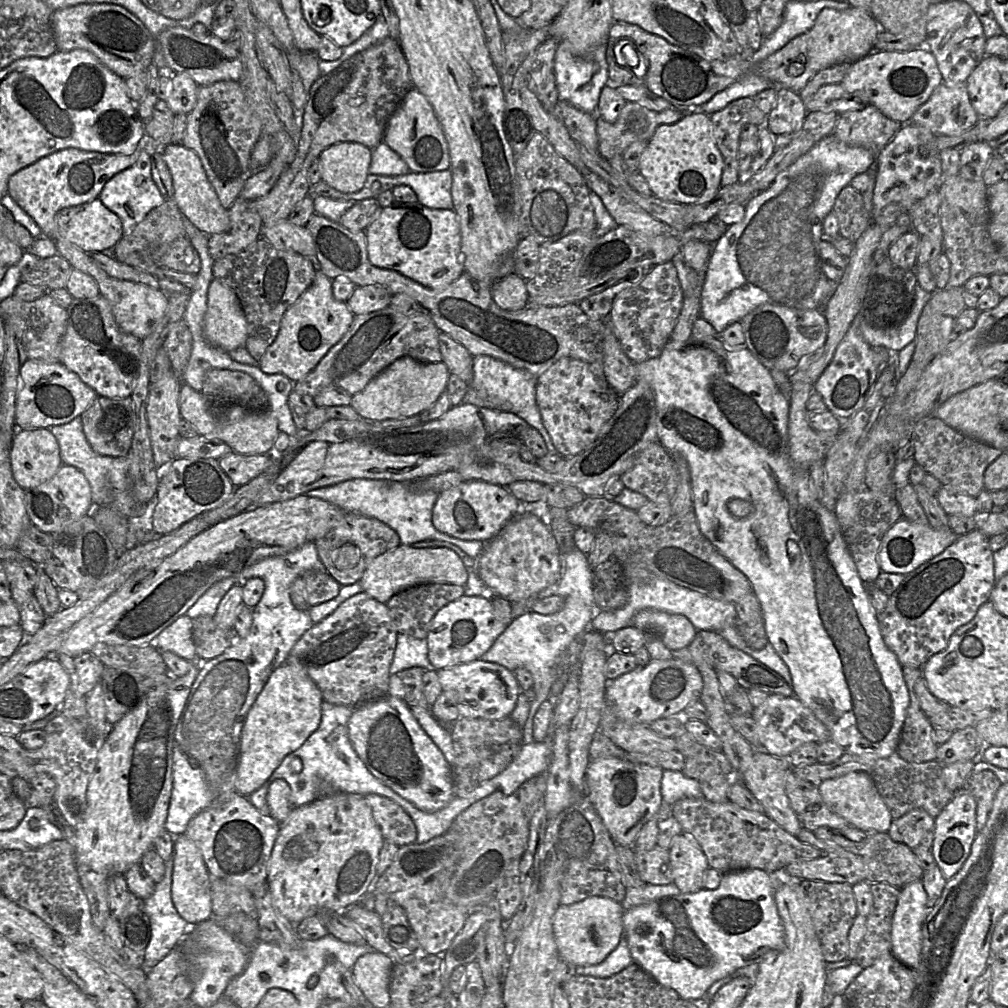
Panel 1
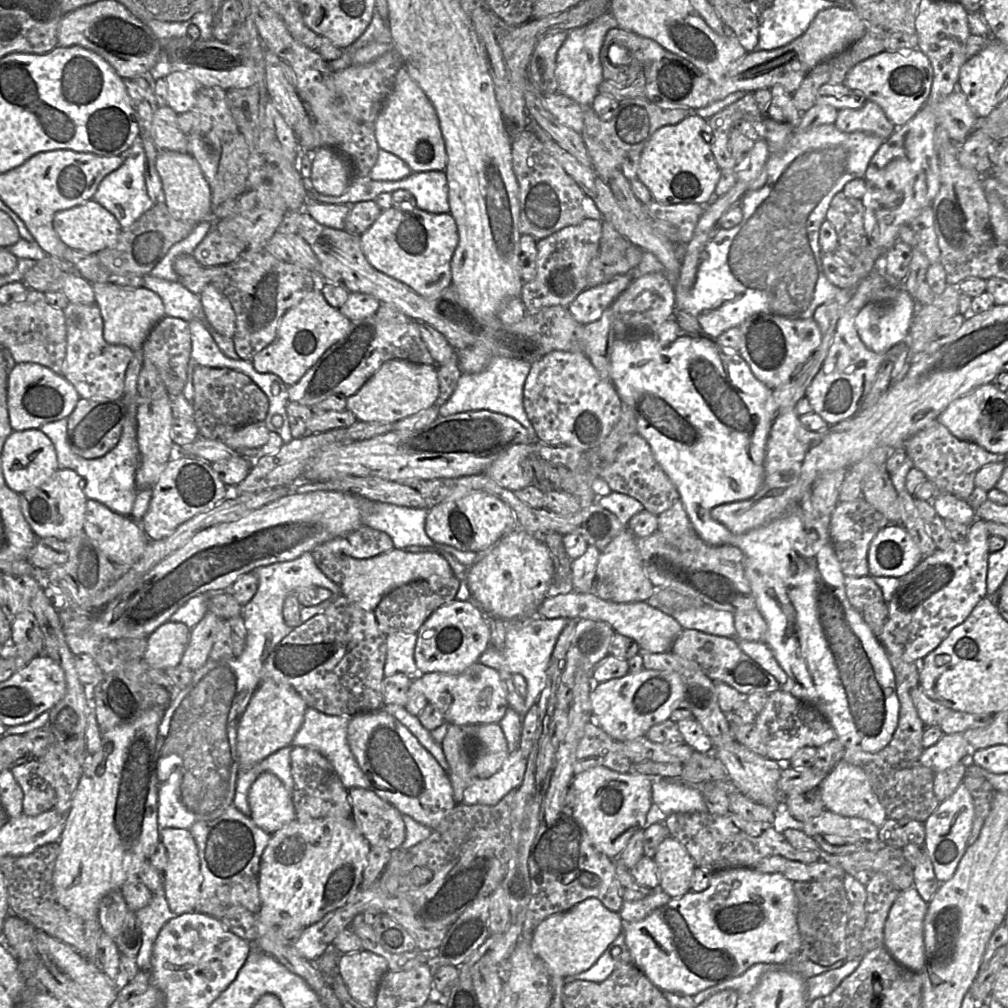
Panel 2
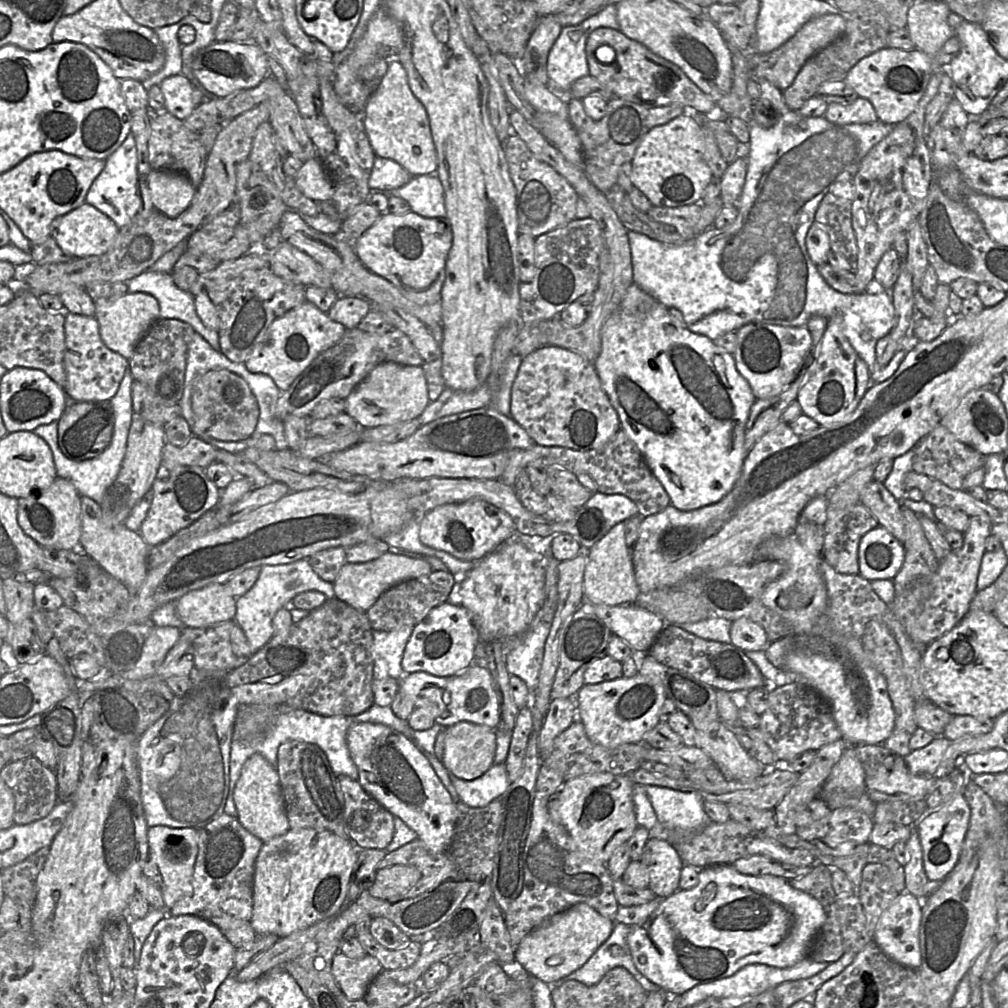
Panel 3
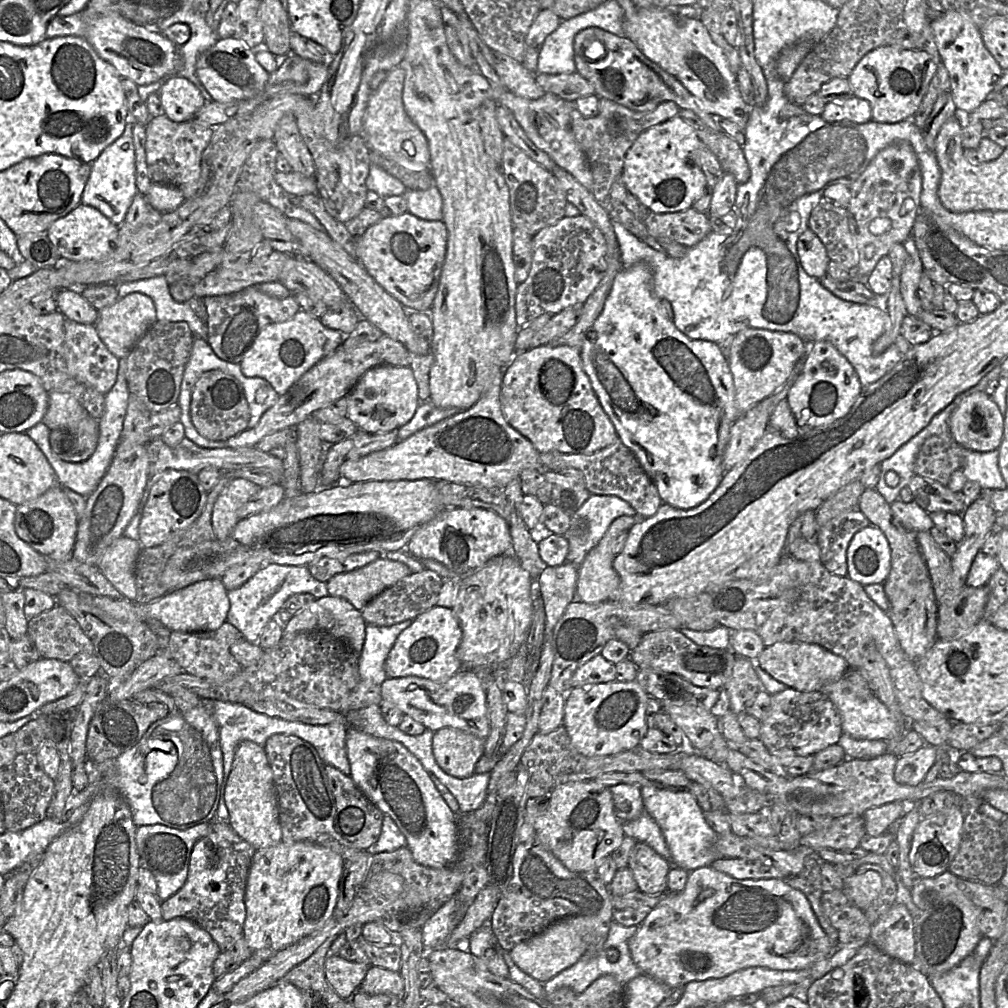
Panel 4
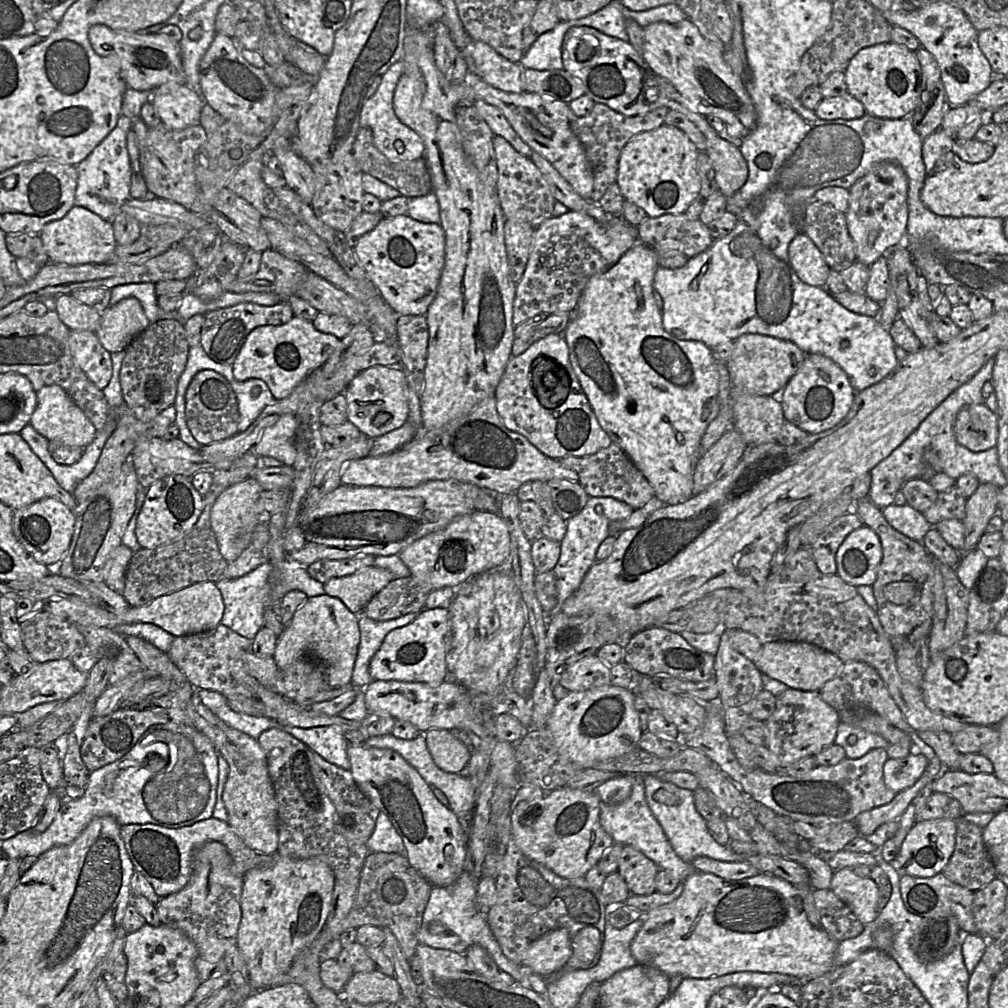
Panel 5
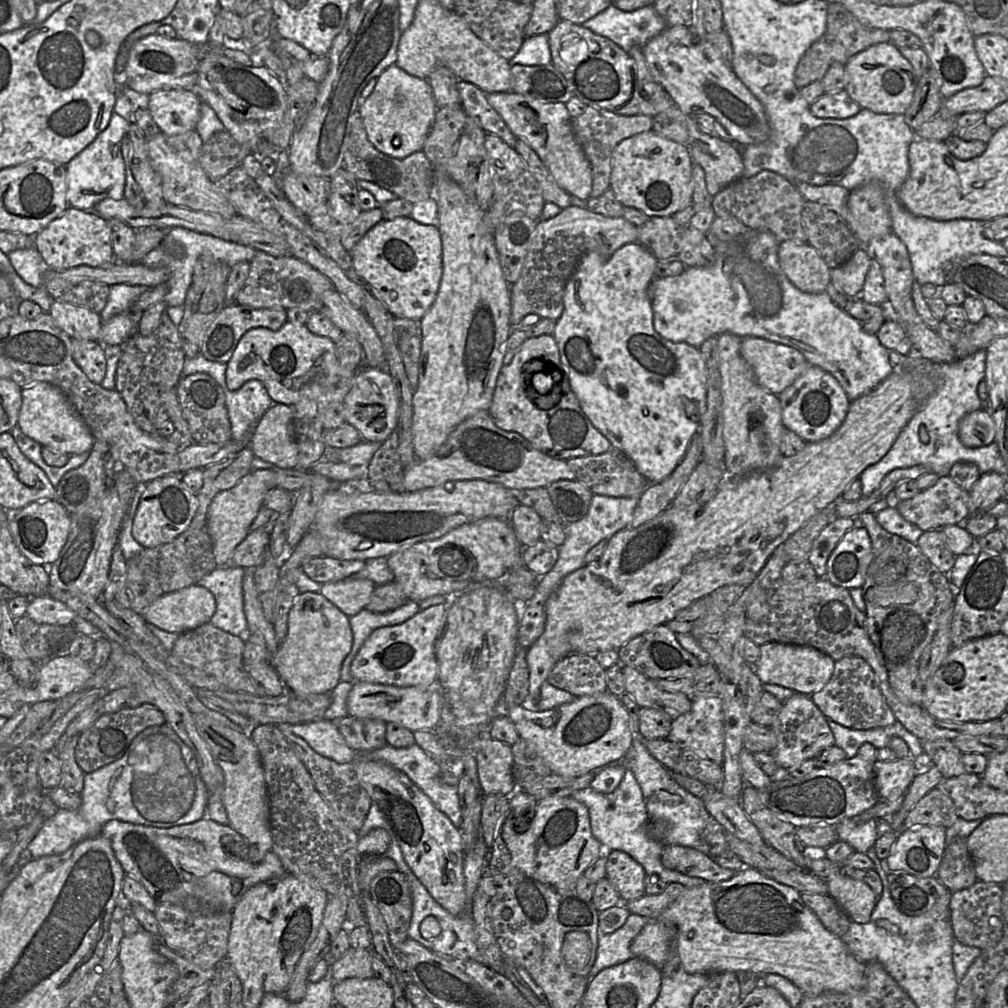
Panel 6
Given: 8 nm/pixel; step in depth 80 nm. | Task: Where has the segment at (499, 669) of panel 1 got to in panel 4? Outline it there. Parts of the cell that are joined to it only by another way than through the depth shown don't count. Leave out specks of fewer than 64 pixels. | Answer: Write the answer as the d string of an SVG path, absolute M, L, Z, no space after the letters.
M460 670L446 681L432 681L417 676L387 678L381 684L382 702L392 703L398 707L404 715L412 717L423 724L427 730L436 731L441 728L456 728L463 730L485 740L489 735L489 721L487 718L487 695L481 677L474 671Z

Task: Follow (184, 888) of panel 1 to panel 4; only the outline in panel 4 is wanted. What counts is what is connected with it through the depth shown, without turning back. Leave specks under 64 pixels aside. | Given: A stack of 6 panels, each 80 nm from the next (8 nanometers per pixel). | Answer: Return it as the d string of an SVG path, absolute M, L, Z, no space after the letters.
M202 823L185 830L162 824L141 825L136 829L136 846L140 867L151 872L157 883L156 895L164 900L175 894L186 882L192 849L195 843L208 835L211 823Z

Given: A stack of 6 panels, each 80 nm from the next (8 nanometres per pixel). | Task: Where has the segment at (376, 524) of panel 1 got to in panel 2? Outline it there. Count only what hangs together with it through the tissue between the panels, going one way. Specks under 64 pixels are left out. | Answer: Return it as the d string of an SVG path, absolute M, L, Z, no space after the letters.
M362 525L352 532L317 545L312 555L321 572L340 585L353 559L372 558L393 548L393 540L387 533Z

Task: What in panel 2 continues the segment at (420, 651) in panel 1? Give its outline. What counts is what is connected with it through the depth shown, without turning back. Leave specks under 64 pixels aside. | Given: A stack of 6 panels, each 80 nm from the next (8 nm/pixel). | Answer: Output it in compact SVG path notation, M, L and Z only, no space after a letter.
M397 632L387 634L387 656L384 665L384 676L404 673L411 677L418 676L414 660L417 641L416 633Z

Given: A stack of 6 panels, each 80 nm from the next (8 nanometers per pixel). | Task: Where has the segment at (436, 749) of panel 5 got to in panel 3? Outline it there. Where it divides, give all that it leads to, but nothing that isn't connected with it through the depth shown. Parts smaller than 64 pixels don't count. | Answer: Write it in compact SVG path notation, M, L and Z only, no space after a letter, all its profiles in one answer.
M459 722L445 728L441 763L449 774L463 780L482 776L494 764L496 730L480 724Z

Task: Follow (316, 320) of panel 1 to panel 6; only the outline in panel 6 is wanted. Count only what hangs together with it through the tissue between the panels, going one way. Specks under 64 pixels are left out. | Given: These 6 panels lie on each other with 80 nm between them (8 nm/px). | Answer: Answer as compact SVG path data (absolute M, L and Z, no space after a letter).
M286 322L278 330L257 327L248 330L241 337L231 359L227 362L226 386L229 390L239 389L249 380L259 380L265 386L269 396L277 403L293 405L299 401L299 391L311 377L320 374L321 361L329 352L333 352L335 342L323 336L318 336L309 331L305 324Z

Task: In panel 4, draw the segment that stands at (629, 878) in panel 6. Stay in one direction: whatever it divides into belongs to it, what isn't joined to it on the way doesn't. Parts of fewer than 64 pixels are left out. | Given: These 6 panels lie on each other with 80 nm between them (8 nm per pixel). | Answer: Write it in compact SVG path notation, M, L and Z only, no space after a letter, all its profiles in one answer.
M637 842L629 854L627 867L632 871L638 890L646 894L661 894L667 891L667 875L672 867L671 861L665 859L650 846Z

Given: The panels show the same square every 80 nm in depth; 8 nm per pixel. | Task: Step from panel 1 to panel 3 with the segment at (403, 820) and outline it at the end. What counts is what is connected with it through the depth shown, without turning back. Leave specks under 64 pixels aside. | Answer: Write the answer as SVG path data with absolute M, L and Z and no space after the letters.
M337 775L344 795L343 826L346 836L359 848L384 850L394 835L394 815L371 797L359 784L345 775Z

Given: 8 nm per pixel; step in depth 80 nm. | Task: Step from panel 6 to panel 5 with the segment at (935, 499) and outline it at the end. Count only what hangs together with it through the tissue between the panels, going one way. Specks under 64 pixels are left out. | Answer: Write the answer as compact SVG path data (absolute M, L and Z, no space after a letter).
M955 485L949 491L940 492L935 503L922 512L931 526L946 519L963 521L966 515L967 498Z

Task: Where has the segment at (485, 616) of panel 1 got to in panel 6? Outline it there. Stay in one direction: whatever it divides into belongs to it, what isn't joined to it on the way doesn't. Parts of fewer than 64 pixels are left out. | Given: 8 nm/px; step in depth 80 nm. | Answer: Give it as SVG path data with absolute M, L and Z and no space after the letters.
M446 603L434 605L419 611L399 625L374 630L351 663L350 672L355 682L399 687L428 687L438 683L435 642L444 626L446 614Z

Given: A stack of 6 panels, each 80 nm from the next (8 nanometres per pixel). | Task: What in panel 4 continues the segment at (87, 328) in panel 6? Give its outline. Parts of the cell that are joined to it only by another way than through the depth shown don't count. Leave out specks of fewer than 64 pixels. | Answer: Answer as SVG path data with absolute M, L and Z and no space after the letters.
M81 289L59 290L55 300L66 319L81 324L95 324L98 319L98 311L81 295Z

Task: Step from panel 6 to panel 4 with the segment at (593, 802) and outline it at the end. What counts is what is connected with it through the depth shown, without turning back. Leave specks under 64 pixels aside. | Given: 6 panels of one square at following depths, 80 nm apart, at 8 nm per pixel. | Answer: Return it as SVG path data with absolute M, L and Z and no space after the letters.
M646 811L634 820L623 821L622 828L625 837L650 846L659 855L671 861L670 851L659 826Z

